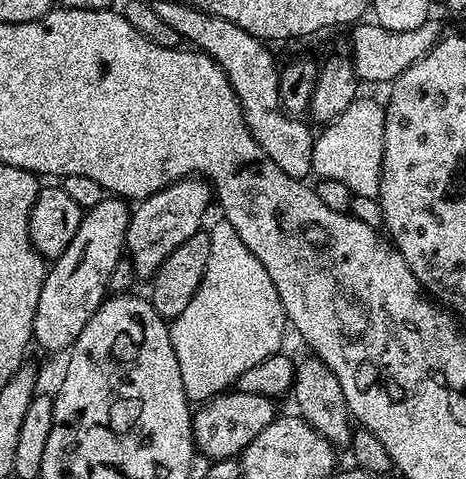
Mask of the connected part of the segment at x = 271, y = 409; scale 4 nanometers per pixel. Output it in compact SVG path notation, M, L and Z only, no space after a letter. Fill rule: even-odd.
M228 390L221 392L217 396L211 397L210 400L200 403L194 409L191 418L191 439L194 447L203 456L208 456L208 461L230 460L238 457L249 446L249 442L253 442L253 438L257 438L257 434L261 434L261 430L265 430L265 426L269 426L277 415L275 409L276 401L270 396L262 396L261 394L245 394L238 390Z

